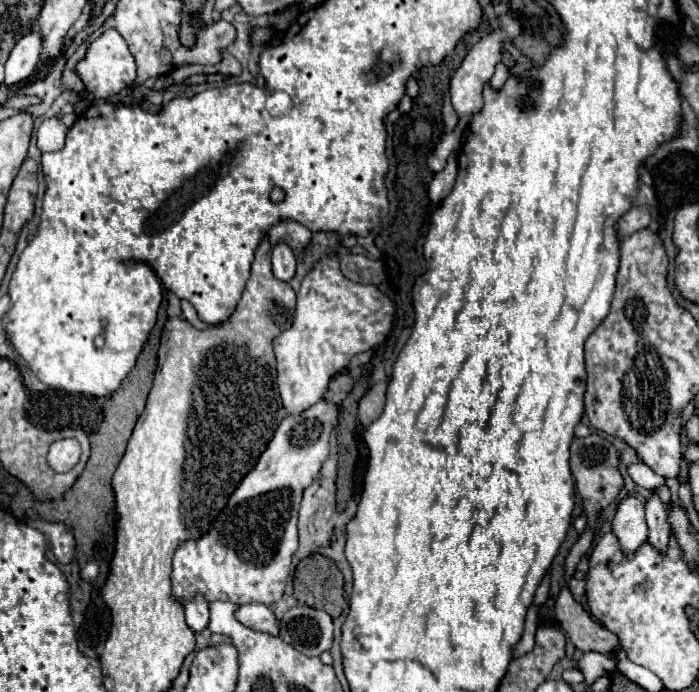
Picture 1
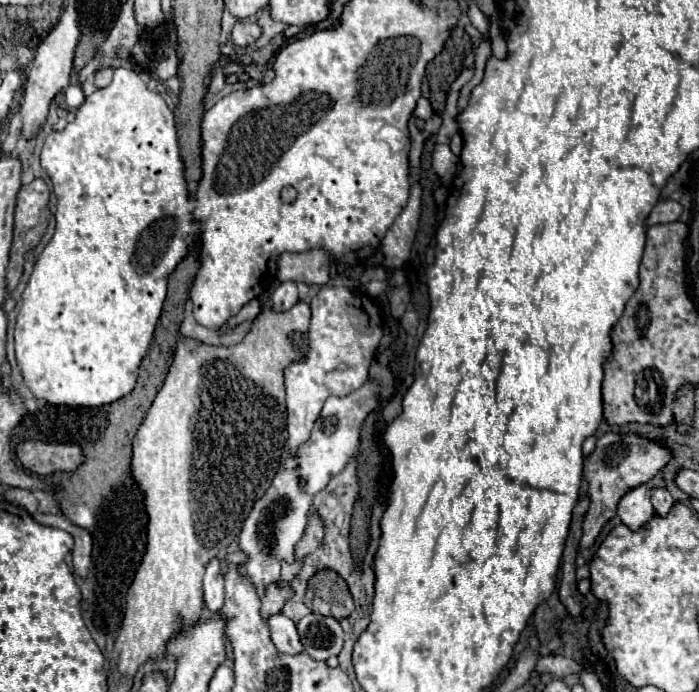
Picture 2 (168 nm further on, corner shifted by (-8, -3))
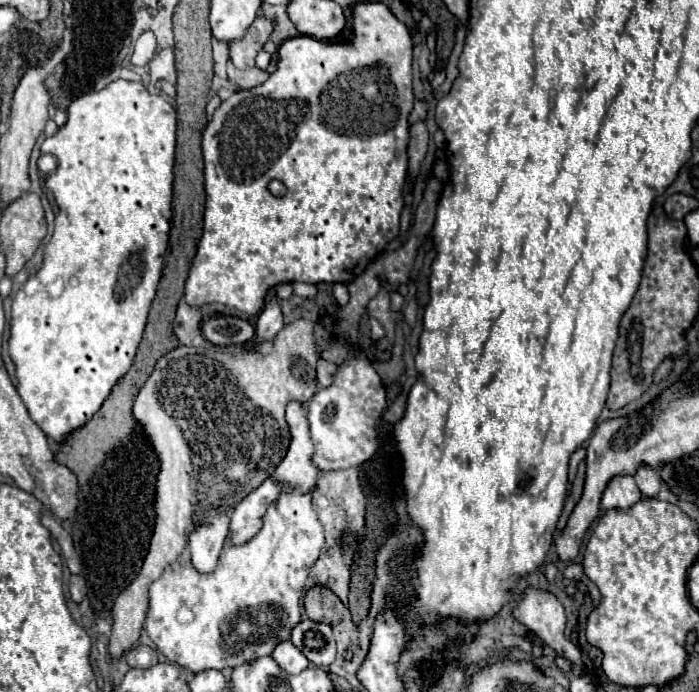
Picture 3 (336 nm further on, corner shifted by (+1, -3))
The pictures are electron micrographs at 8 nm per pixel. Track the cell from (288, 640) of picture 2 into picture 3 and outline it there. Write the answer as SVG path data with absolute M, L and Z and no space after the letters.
M285 640L283 644L279 644L273 652L273 660L279 664L279 668L283 668L287 674L299 674L309 666L309 660L289 642Z

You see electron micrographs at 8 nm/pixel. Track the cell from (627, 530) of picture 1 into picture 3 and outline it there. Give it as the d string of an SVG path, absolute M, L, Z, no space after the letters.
M613 476L603 492L601 498L601 508L611 510L611 508L629 508L631 504L639 502L643 494L639 492L633 476Z

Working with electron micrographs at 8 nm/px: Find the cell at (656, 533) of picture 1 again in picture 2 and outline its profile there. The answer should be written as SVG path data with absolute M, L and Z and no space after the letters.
M656 488L656 490L652 490L652 506L654 506L656 516L668 516L670 508L674 506L674 500L668 490Z

